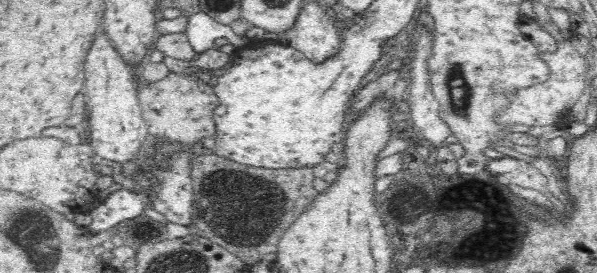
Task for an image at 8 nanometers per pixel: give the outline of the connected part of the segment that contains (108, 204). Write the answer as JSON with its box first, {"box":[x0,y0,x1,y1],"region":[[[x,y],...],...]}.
{"box":[89,189,148,232],"region":[[[119,189],[111,192],[103,202],[90,214],[92,222],[89,230],[102,232],[114,228],[122,220],[138,218],[146,208],[148,191],[142,193],[130,192],[126,189]]]}

